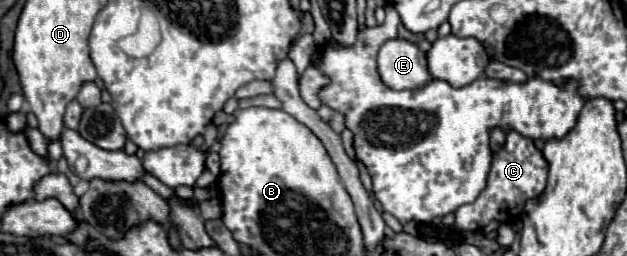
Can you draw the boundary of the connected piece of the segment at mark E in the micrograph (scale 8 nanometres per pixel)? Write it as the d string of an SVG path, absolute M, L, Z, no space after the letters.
M390 39L380 47L378 73L392 89L418 89L432 79L426 55L406 39Z

